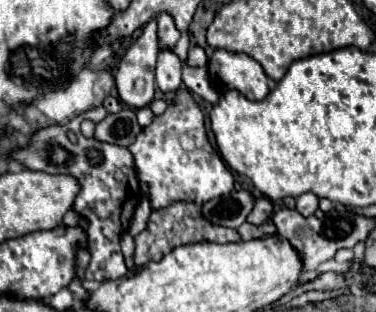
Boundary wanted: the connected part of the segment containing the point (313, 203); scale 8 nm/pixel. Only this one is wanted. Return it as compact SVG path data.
M306 192L306 194L298 196L296 198L296 210L302 216L312 216L318 210L318 196L312 194L312 192Z

